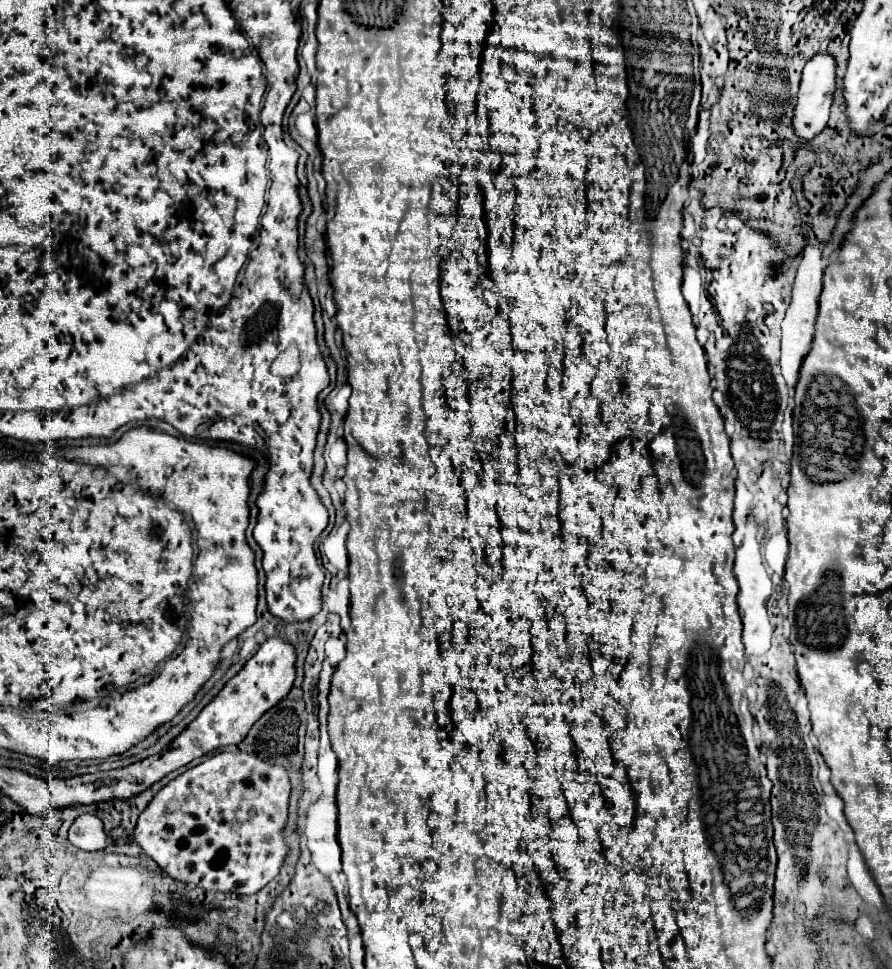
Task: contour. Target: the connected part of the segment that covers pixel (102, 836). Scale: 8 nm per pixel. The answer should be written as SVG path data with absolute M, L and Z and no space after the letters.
M80 815L68 831L68 839L82 851L102 851L114 841L104 833L104 825L96 815Z

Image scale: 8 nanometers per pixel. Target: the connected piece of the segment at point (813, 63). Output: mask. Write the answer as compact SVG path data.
M826 53L812 57L802 71L800 91L798 91L798 99L796 99L796 105L794 105L794 117L792 117L792 129L800 139L808 141L826 127L830 105L832 105L834 85L836 85L836 63L834 63L834 59Z

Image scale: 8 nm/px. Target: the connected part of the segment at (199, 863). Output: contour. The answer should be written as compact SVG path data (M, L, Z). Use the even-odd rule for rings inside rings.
M224 751L188 769L158 791L146 811L142 811L142 819L138 819L130 833L130 841L138 843L176 881L206 891L252 895L280 873L280 867L290 855L290 847L282 835L288 821L290 789L290 777L284 767L270 765L248 753Z

